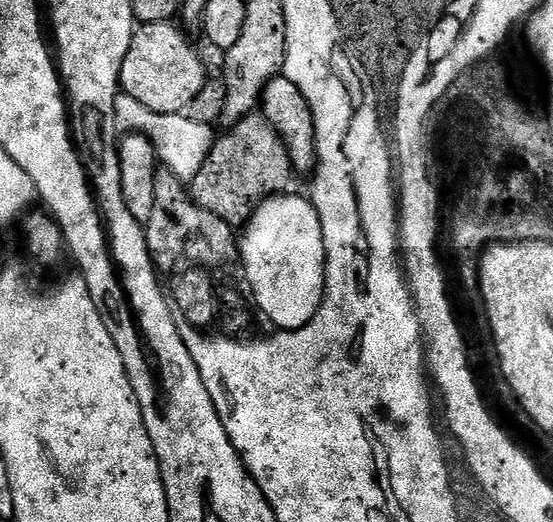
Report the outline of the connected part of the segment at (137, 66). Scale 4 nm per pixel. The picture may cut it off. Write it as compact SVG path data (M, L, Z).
M172 22L139 25L133 31L130 50L126 50L120 71L123 95L135 98L137 102L142 102L142 106L158 114L183 113L210 79L210 72L204 69L195 46L175 26Z

